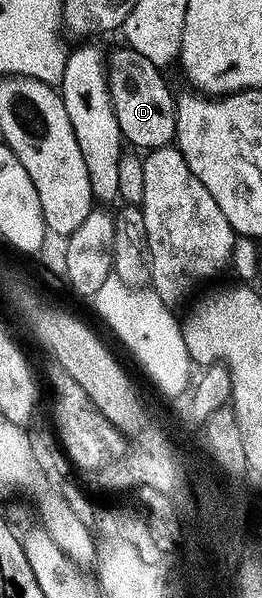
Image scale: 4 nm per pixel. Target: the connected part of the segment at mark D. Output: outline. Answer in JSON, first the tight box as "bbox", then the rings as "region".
{"bbox":[106,47,176,151],"region":[[[121,47],[116,49],[106,61],[108,71],[108,90],[112,96],[112,105],[116,108],[118,115],[118,127],[121,138],[132,145],[137,145],[137,150],[151,151],[163,149],[173,144],[176,136],[176,97],[168,90],[168,85],[164,82],[161,66],[150,63],[146,55],[138,55],[138,51]]]}

